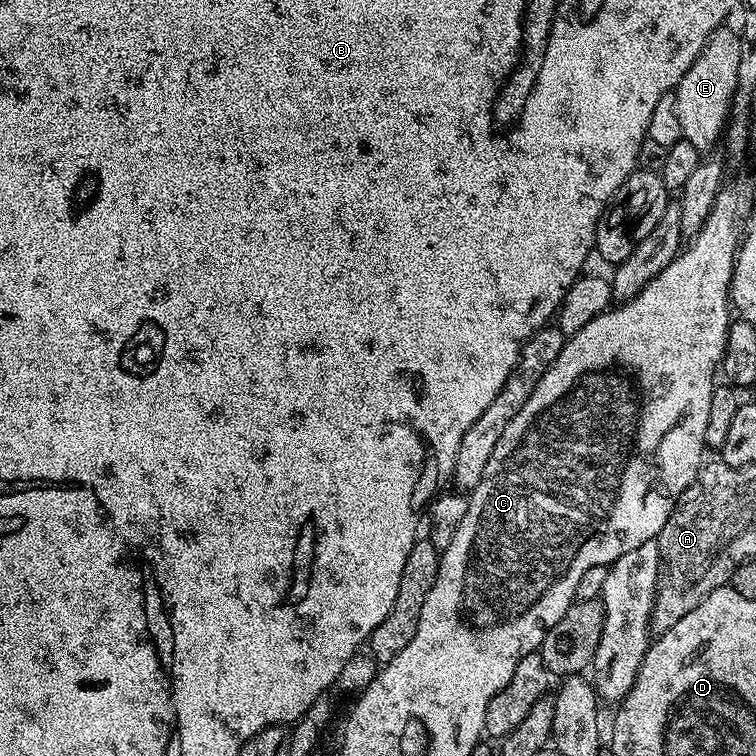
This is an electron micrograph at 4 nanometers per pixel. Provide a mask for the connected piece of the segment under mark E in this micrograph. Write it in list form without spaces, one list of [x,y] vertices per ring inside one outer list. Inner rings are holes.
[[[721,26],[714,30],[714,34],[710,39],[708,39],[705,44],[703,50],[698,54],[698,58],[694,58],[694,62],[690,66],[690,70],[686,70],[686,74],[682,74],[682,78],[680,81],[676,83],[674,89],[674,95],[676,97],[676,105],[678,106],[678,122],[682,122],[682,134],[684,135],[684,139],[689,140],[690,142],[694,142],[694,146],[701,154],[707,153],[709,150],[707,148],[717,147],[718,141],[721,139],[722,133],[726,127],[726,121],[728,119],[728,113],[732,107],[732,95],[736,93],[736,75],[738,74],[738,62],[740,61],[740,38],[737,32],[737,29],[734,27],[728,28],[729,26]]]

